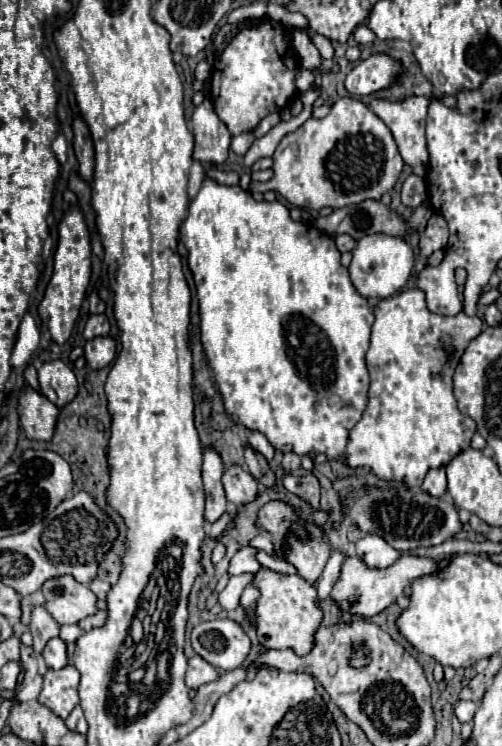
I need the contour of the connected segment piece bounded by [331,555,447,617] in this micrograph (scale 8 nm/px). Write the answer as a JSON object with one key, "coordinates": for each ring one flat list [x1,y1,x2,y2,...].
{"coordinates":[[401,555,397,559,395,565,387,567,387,569,371,569,367,567,361,559,357,557,347,557,343,567,341,567,341,577,333,587,331,595,341,609,357,613,361,617,373,617,377,613,381,613,383,609,387,609,399,595,407,593,407,587,411,585,413,579,433,573,437,571,441,565,445,565,447,561,435,561,435,559,427,559,427,557,415,557,415,555]]}

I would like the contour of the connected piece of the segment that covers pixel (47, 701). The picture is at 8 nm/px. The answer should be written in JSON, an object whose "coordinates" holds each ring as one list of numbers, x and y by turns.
{"coordinates":[[65,665,63,669,47,669,43,675,43,689,39,693,39,703,55,711,57,717,67,719,73,707,79,703,77,695,79,687,79,671,73,665]]}

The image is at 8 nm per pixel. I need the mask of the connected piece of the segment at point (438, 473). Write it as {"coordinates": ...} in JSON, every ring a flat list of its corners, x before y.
{"coordinates":[[445,468,430,469,422,483,422,490,430,492,432,496,440,497,447,489]]}

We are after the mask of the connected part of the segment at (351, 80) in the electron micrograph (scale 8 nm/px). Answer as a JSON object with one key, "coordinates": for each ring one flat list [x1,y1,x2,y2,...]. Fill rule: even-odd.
{"coordinates":[[375,53,365,61,359,61,345,79,345,89,355,95,371,95,383,87,389,87,401,73,401,65,389,55]]}

